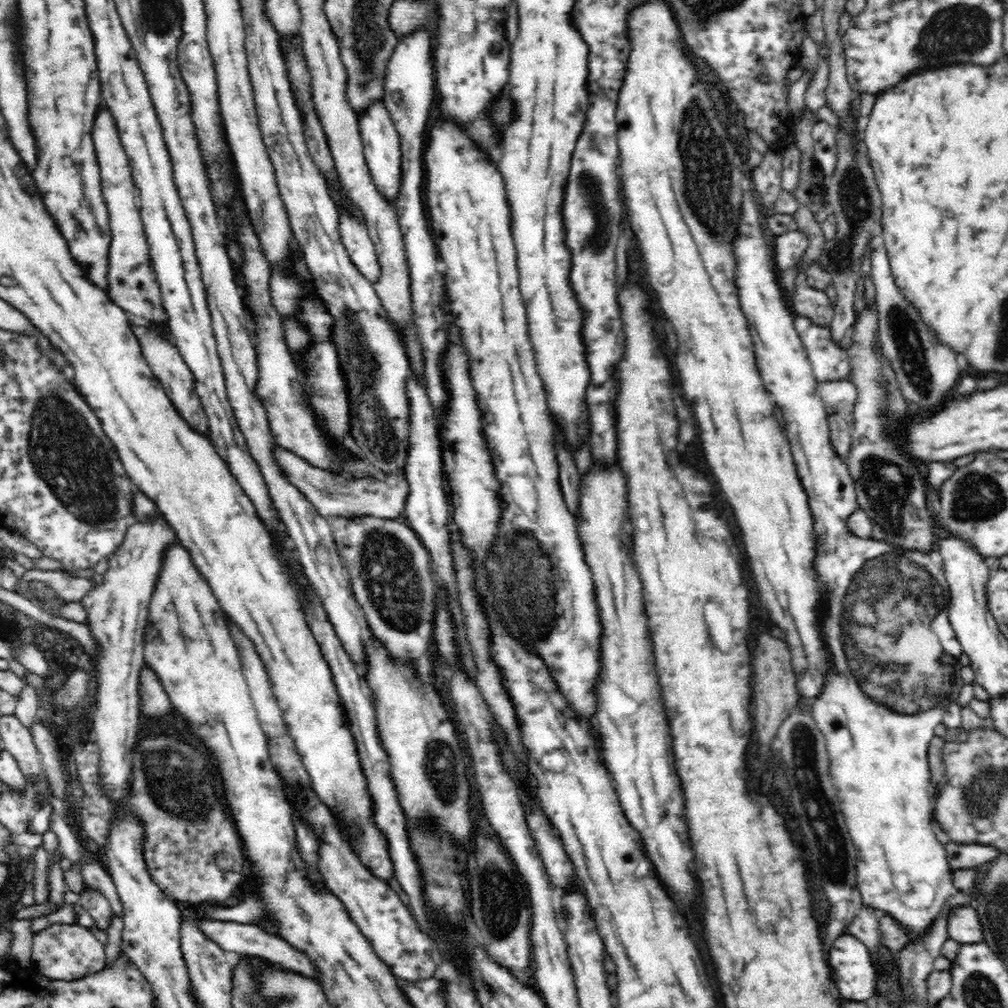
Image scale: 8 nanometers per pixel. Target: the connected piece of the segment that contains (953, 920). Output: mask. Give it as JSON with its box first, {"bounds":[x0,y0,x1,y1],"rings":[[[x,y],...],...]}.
{"bounds":[947,906,985,944],"rings":[[[971,906],[958,907],[950,913],[947,932],[959,944],[985,942],[979,914]]]}

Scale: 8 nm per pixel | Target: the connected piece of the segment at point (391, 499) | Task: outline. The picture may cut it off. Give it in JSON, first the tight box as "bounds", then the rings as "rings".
{"bounds":[274,444,409,519],"rings":[[[276,444],[274,457],[287,475],[288,480],[314,505],[314,508],[325,519],[328,516],[356,516],[368,513],[371,517],[391,519],[400,516],[405,510],[405,501],[409,493],[409,484],[405,471],[398,470],[394,474],[386,474],[384,480],[374,477],[366,479],[346,479],[342,474],[312,466],[307,460],[296,456],[293,452]]]}

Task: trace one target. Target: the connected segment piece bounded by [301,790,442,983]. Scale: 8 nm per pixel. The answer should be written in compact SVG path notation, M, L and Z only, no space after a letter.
M313 790L310 792L310 795L307 795L307 793L303 793L303 797L309 798L307 800L307 806L305 807L305 809L303 809L303 811L301 811L301 813L305 813L307 821L310 822L310 827L314 829L316 834L318 834L319 869L320 874L323 877L323 883L326 885L326 888L328 888L330 892L340 898L340 900L344 903L344 906L346 907L348 914L352 917L352 920L360 927L362 934L370 941L374 952L376 952L376 954L391 968L391 971L394 973L394 976L397 976L399 980L406 983L413 983L417 980L424 980L424 978L426 978L428 981L434 981L436 977L436 970L442 965L442 959L437 956L438 952L436 951L436 943L433 942L432 937L426 932L420 932L420 930L416 928L414 918L412 918L413 914L402 903L402 900L400 900L400 897L398 897L398 894L394 892L391 886L388 886L384 882L381 882L380 878L373 876L373 874L370 873L370 871L368 871L368 869L366 869L366 867L364 867L362 863L360 863L360 859L358 859L359 855L350 847L350 844L346 842L346 839L342 837L342 832L338 829L337 823L334 823L334 814L332 814L331 808L327 808L326 806L324 806L323 803L320 801L320 798L318 798L318 795L316 795Z

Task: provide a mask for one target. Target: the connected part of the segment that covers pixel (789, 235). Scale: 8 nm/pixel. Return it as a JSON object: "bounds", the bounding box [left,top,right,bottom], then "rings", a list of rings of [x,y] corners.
{"bounds":[772,228,809,271],"rings":[[[797,228],[775,235],[774,241],[772,254],[777,271],[798,266],[809,246],[807,234]]]}

